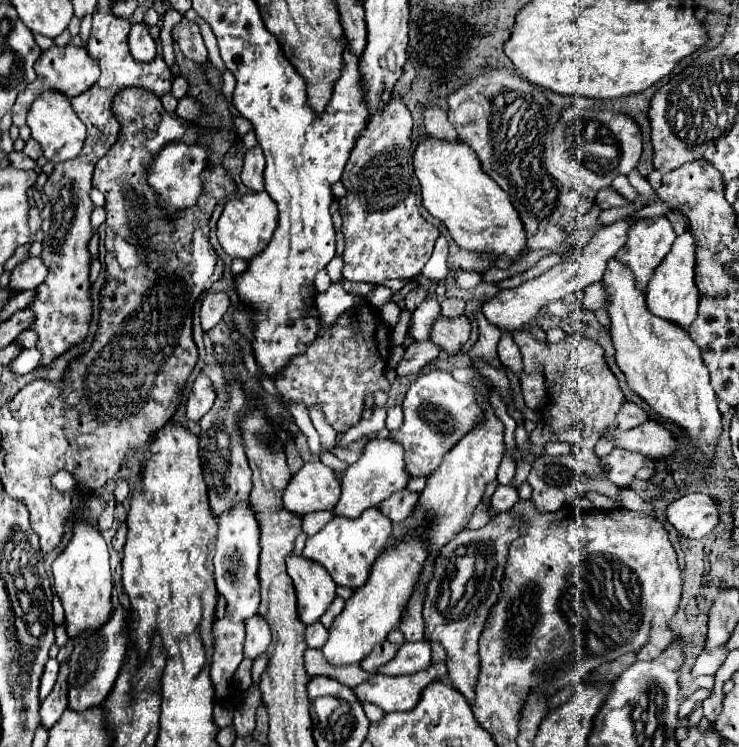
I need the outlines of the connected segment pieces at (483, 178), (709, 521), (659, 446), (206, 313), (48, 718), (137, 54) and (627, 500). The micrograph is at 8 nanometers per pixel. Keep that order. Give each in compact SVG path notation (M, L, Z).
M423 138L415 150L413 166L421 184L425 210L447 226L459 248L477 254L505 256L509 260L517 260L525 254L527 236L519 212L513 208L509 194L481 170L477 154L467 144L461 140L441 142Z
M687 494L667 508L667 520L681 536L703 538L719 524L719 506L709 494Z
M649 420L629 432L621 432L619 428L609 428L605 436L615 438L615 446L641 452L647 458L667 458L677 452L677 438L657 420Z
M209 292L201 302L201 326L203 330L209 330L217 326L227 310L231 308L231 298L227 292Z
M65 660L65 662L61 662L53 692L47 696L47 700L41 704L41 710L39 710L41 722L45 728L51 728L61 718L61 712L69 704L69 700L67 700L67 674L69 674L69 664Z
M133 24L131 34L129 34L129 48L135 60L139 62L151 62L157 56L157 44L149 34L149 26Z
M621 488L621 506L629 508L629 510L635 510L635 512L643 512L643 514L649 514L649 516L655 516L655 510L649 502L645 502L635 490L631 488Z

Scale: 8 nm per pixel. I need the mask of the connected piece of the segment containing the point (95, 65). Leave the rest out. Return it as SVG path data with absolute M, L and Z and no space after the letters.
M67 44L67 46L53 46L49 50L45 50L41 54L41 58L37 60L35 64L35 72L37 72L37 80L33 84L29 84L29 88L25 88L25 92L21 92L21 96L17 96L13 108L11 108L11 114L13 114L13 124L15 126L21 126L25 124L25 116L27 116L27 110L31 106L31 102L45 90L59 90L63 94L67 94L69 98L85 92L93 82L97 82L99 78L99 62L93 60L89 56L89 52L83 48L83 46L73 46L73 44Z

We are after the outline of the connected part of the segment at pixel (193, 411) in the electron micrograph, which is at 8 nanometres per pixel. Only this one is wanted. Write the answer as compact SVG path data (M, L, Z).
M199 374L195 378L195 384L189 392L189 402L187 402L187 418L193 422L199 422L215 402L215 390L211 380L205 374Z

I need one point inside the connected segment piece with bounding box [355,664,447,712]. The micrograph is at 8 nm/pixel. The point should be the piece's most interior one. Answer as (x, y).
(390, 693)

